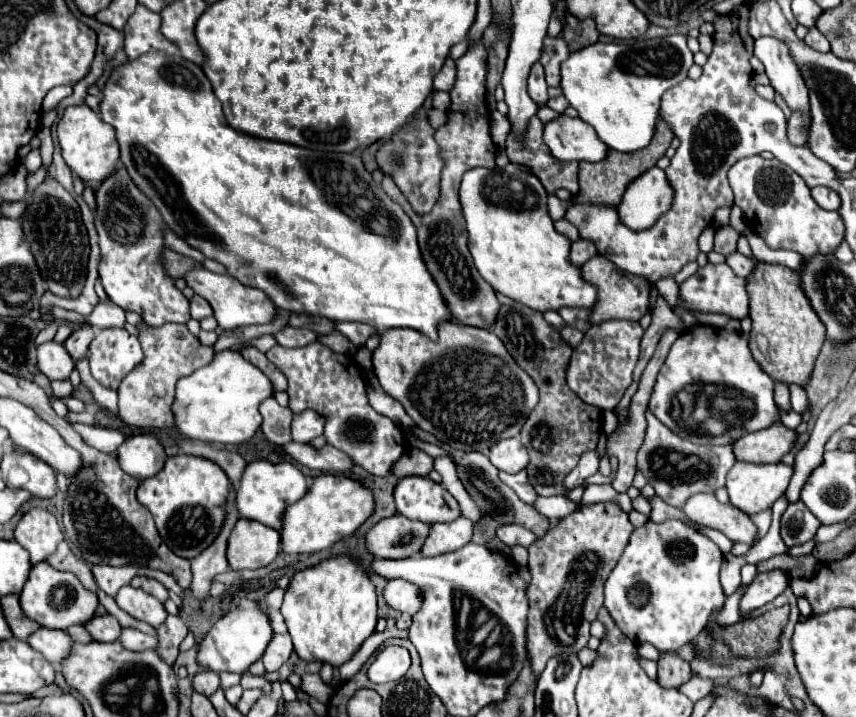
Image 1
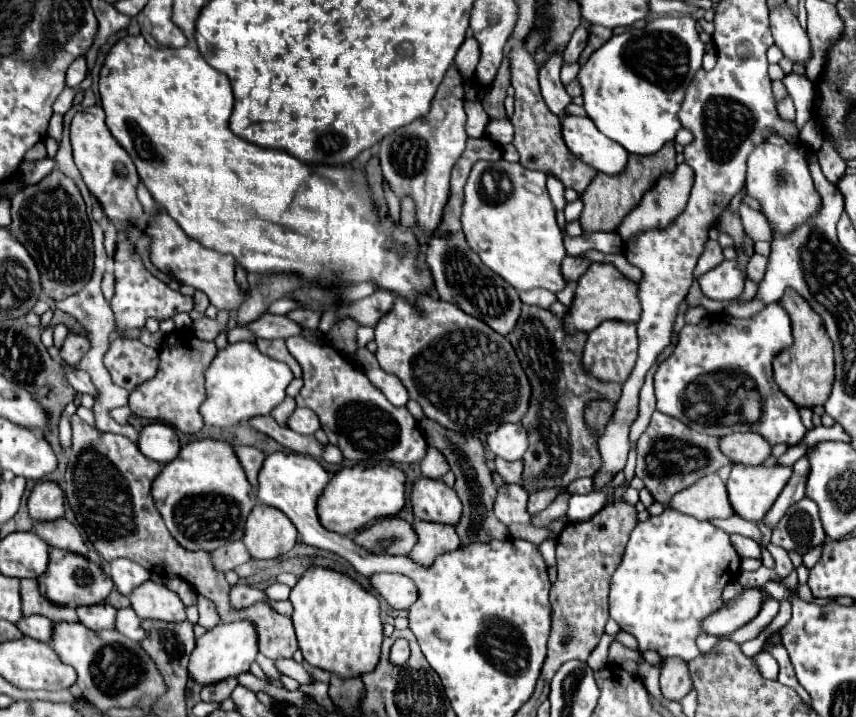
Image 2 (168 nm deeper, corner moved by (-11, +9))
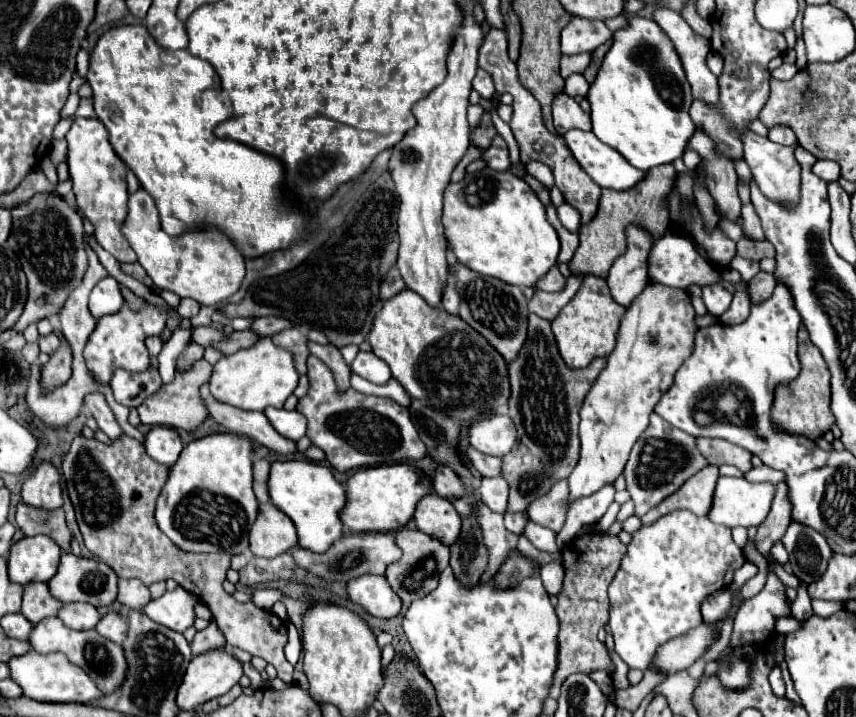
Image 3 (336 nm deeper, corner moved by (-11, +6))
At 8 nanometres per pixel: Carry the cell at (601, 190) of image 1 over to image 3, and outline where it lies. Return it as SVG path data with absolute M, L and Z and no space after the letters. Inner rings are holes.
M663 165L663 167L653 167L647 173L647 179L643 183L637 183L629 191L603 191L601 201L599 201L599 211L595 219L579 229L581 245L575 251L573 259L569 261L569 269L573 275L595 275L595 277L607 277L613 261L627 251L627 237L625 237L625 227L627 225L637 225L643 227L653 239L661 239L665 231L669 229L669 211L667 211L667 195L673 189L675 181L675 169L673 165Z

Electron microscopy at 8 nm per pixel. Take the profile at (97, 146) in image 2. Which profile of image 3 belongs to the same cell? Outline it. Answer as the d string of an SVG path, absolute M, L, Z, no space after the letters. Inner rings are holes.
M77 117L67 133L67 143L69 143L69 153L67 153L69 177L73 181L73 193L77 199L79 213L93 223L95 239L105 251L109 251L121 265L135 263L137 255L119 231L127 215L127 199L129 199L125 183L125 165L113 151L107 129L99 119Z

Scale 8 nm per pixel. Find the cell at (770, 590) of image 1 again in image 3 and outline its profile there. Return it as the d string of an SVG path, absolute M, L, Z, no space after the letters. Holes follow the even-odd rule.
M701 623L687 635L663 643L663 647L659 647L659 651L655 653L651 667L665 675L673 675L677 671L691 667L703 655L703 649L713 643L713 633L715 633L713 625Z

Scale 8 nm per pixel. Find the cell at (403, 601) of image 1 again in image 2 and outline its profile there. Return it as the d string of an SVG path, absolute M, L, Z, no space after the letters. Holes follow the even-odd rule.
M383 572L383 574L371 576L371 582L375 590L397 610L409 610L415 604L415 600L419 598L419 592L413 580L403 574Z

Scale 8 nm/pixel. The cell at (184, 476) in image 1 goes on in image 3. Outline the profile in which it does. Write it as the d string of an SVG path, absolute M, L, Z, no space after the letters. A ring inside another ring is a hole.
M215 433L191 441L177 463L169 471L169 479L157 499L155 519L159 529L183 551L193 553L213 553L227 551L229 555L239 555L249 549L249 531L257 519L257 499L251 489L253 485L253 443L237 433Z

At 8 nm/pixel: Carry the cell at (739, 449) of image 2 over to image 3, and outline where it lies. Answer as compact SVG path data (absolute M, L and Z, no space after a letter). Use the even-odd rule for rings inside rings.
M695 439L695 445L711 465L719 467L727 463L727 465L735 465L743 473L751 469L751 453L747 449L741 449L739 445L727 443L723 439Z

